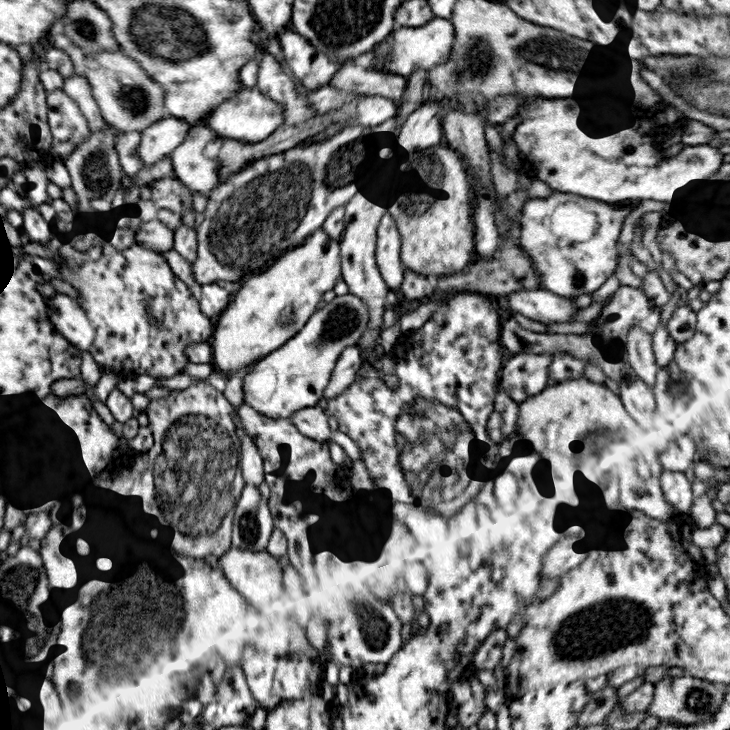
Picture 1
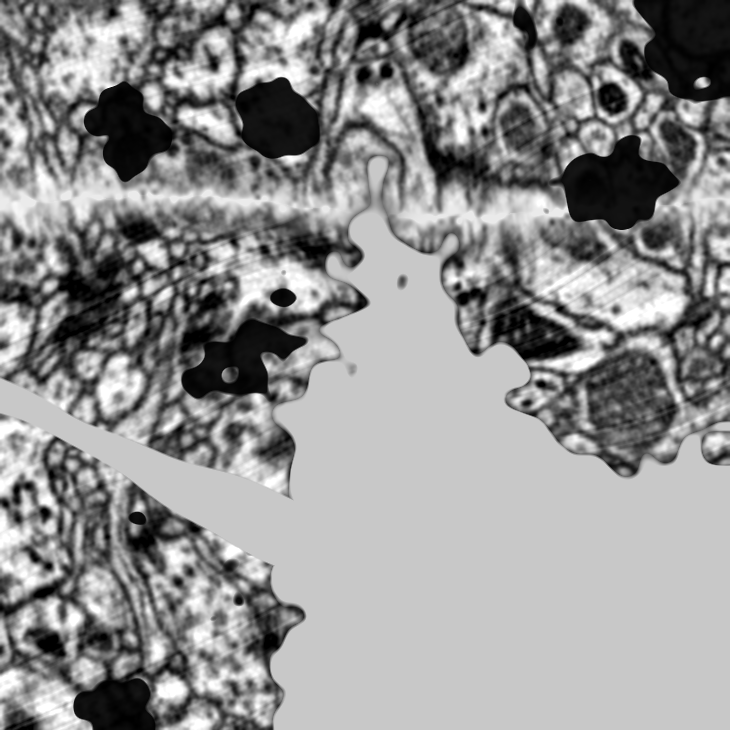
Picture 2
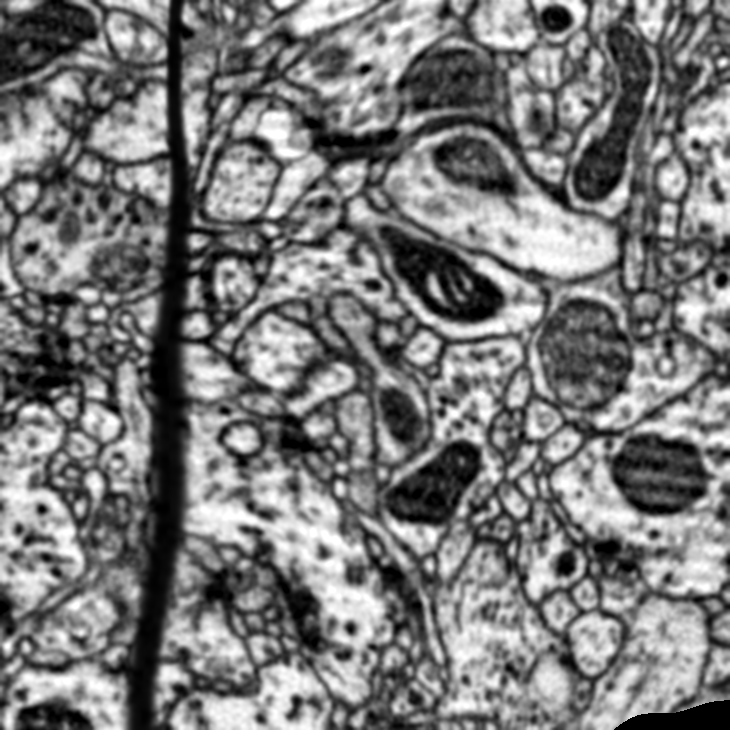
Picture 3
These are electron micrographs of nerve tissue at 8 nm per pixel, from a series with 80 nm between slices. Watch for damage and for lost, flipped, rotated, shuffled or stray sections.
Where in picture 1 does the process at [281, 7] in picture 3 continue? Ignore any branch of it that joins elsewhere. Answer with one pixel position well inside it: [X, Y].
[417, 12]

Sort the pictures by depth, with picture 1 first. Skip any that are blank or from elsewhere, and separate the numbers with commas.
1, 3, 2

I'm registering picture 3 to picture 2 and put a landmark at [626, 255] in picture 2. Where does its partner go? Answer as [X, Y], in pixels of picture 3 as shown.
[560, 203]

